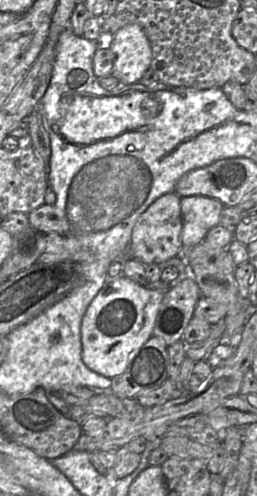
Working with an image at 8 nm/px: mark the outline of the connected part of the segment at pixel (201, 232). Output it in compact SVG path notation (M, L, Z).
M194 195L181 198L182 247L186 250L201 243L209 230L220 224L224 205L217 199Z

